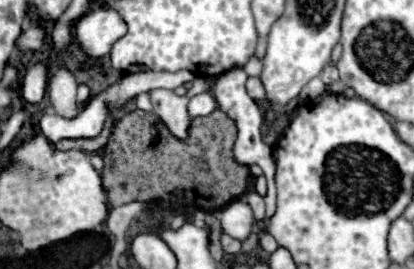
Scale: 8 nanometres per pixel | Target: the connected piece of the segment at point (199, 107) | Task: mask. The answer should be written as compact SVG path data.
M200 93L200 95L194 95L190 101L188 101L188 113L192 117L206 117L210 115L214 109L216 109L216 99L212 97L212 93Z

